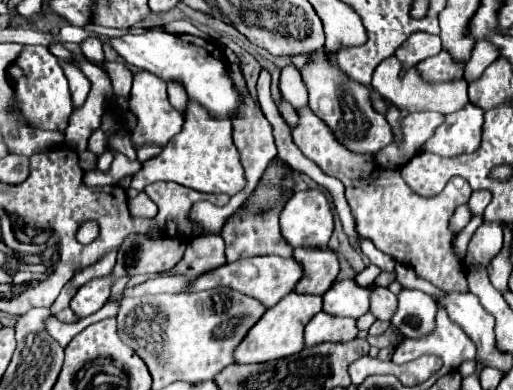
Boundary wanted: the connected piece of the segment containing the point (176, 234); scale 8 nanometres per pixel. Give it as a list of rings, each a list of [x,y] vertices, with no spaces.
[[[155,182],[149,184],[144,191],[158,206],[156,220],[166,226],[168,236],[172,238],[184,238],[184,226],[188,224],[186,216],[194,202],[208,200],[216,206],[226,206],[230,200],[224,194],[204,194],[176,182]]]

